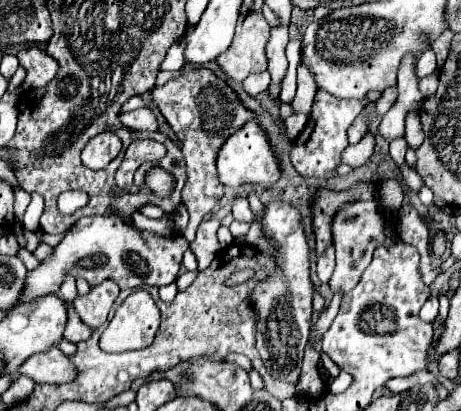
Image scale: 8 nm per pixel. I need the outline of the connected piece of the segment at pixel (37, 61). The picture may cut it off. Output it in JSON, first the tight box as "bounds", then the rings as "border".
{"bounds":[18,46,58,92],"border":[[[36,46],[20,50],[18,60],[26,68],[26,80],[22,84],[22,92],[46,86],[58,72],[56,60]]]}

